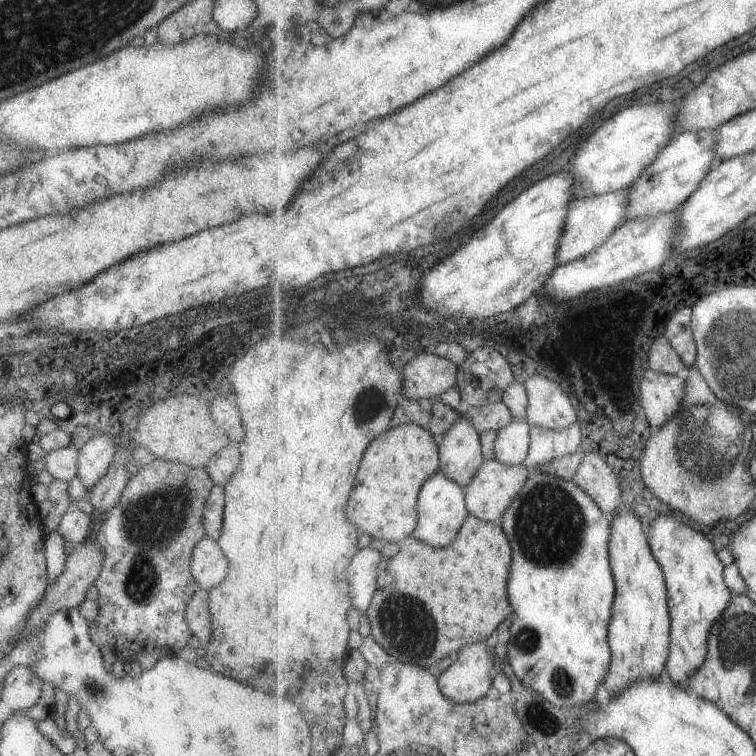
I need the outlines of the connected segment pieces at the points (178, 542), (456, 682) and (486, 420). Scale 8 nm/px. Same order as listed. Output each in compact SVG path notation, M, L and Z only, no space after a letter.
M157 458L142 465L137 474L129 476L126 487L121 491L122 495L118 500L118 504L113 509L107 509L105 511L106 517L100 522L98 532L94 535L97 546L102 550L102 567L94 582L95 588L98 590L98 597L95 600L98 608L97 614L93 620L87 621L88 633L93 644L96 644L99 648L103 645L112 648L117 659L119 658L119 652L123 648L128 648L135 654L137 652L147 652L147 654L151 654L151 656L160 659L161 657L175 656L174 654L177 650L181 650L187 645L189 638L192 636L192 632L189 630L187 622L185 622L184 610L187 606L187 601L198 588L190 573L190 558L197 541L205 535L202 525L202 510L206 496L210 493L212 486L212 480L206 473L205 468L191 468L183 463Z
M484 642L461 650L453 662L438 677L443 694L456 703L474 703L487 696L495 674L495 661L491 660Z
M503 401L472 409L463 407L462 411L468 414L468 418L472 420L479 432L487 432L487 430L498 432L513 423L512 410Z

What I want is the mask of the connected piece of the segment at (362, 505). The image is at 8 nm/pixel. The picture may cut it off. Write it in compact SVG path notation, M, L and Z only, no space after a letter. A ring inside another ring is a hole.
M411 421L396 427L392 426L369 444L365 458L361 462L361 474L357 476L357 486L353 488L353 498L349 500L347 506L349 518L355 522L358 529L361 528L361 532L387 543L400 543L411 539L418 525L420 490L425 481L441 469L439 440L429 428Z

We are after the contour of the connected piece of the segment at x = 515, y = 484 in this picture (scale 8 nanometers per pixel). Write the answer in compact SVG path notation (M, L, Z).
M493 458L484 461L471 484L465 488L466 502L471 515L481 520L502 526L504 514L518 497L523 485L528 481L529 468L523 465L508 465Z

